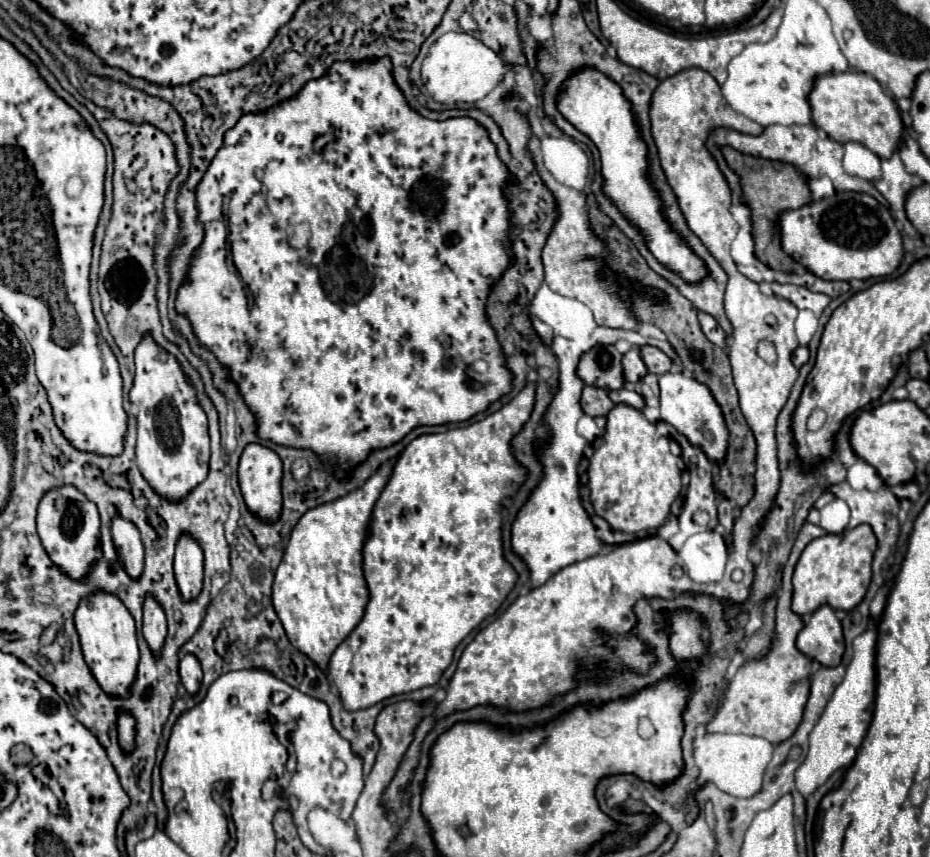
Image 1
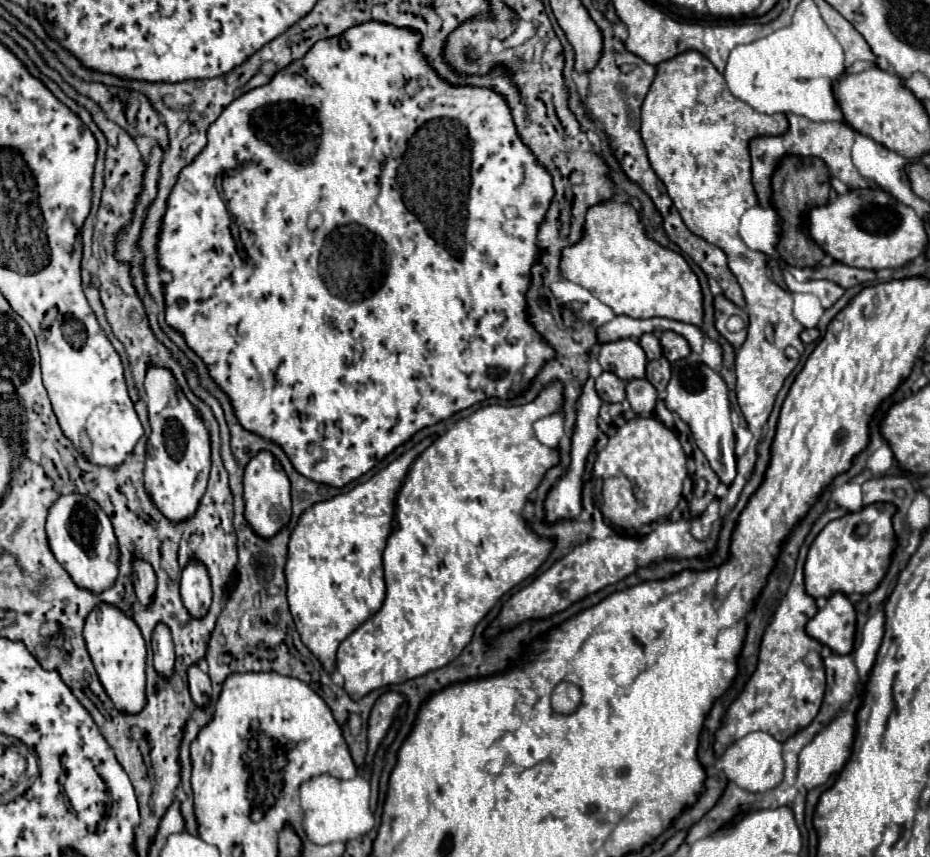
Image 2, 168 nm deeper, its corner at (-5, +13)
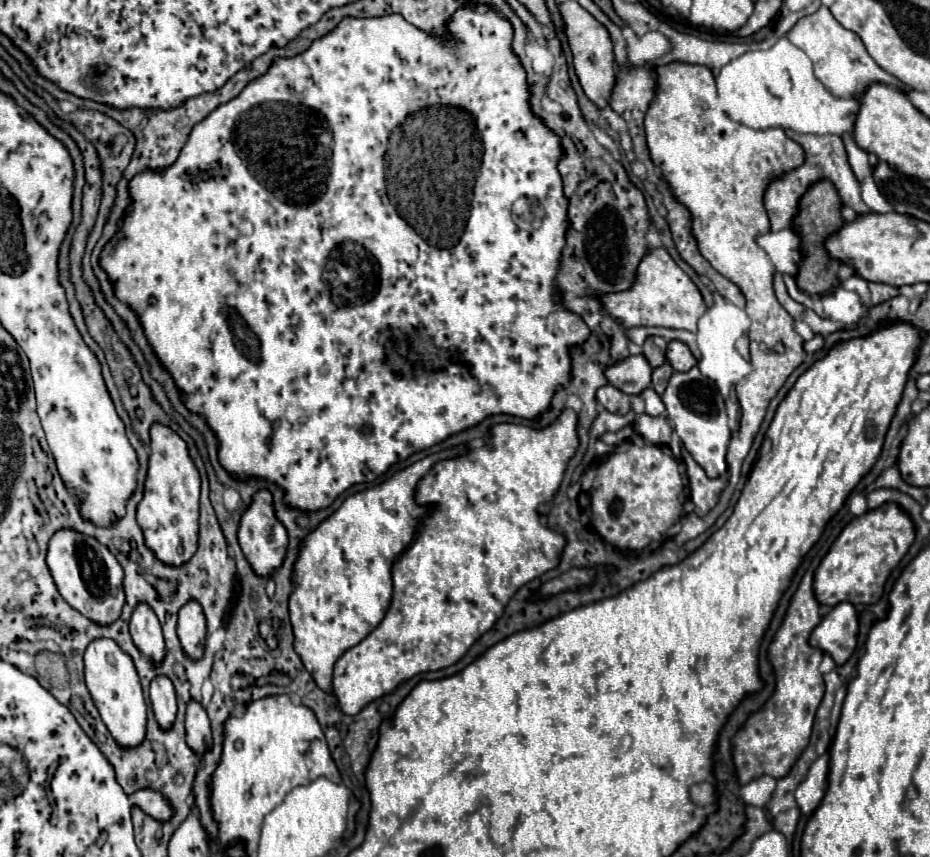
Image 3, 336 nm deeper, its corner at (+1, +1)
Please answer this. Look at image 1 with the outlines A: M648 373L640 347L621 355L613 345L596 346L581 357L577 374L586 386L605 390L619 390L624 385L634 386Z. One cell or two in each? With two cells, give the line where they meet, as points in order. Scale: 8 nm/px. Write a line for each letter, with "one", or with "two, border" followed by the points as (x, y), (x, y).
A: two, border (622, 355), (621, 366), (623, 377), (627, 383)

